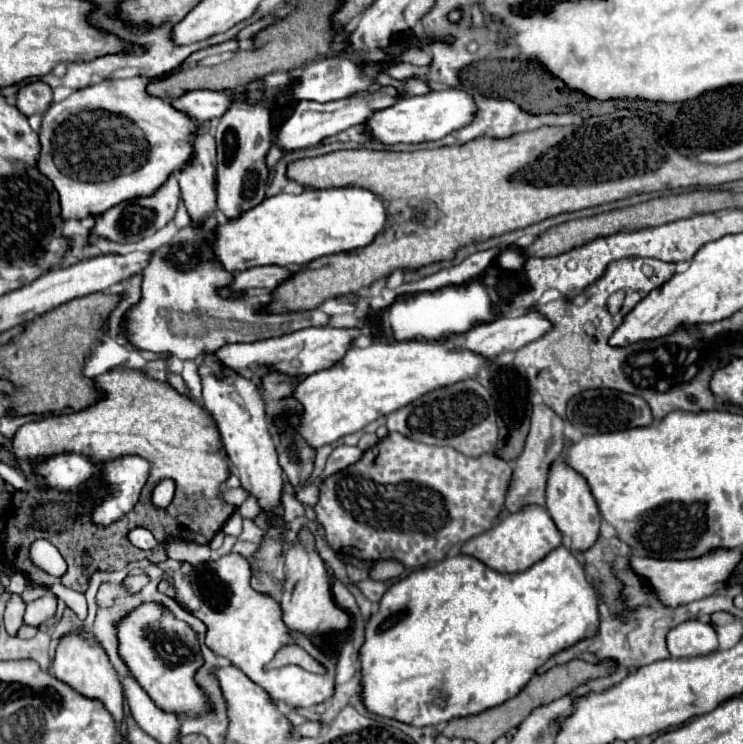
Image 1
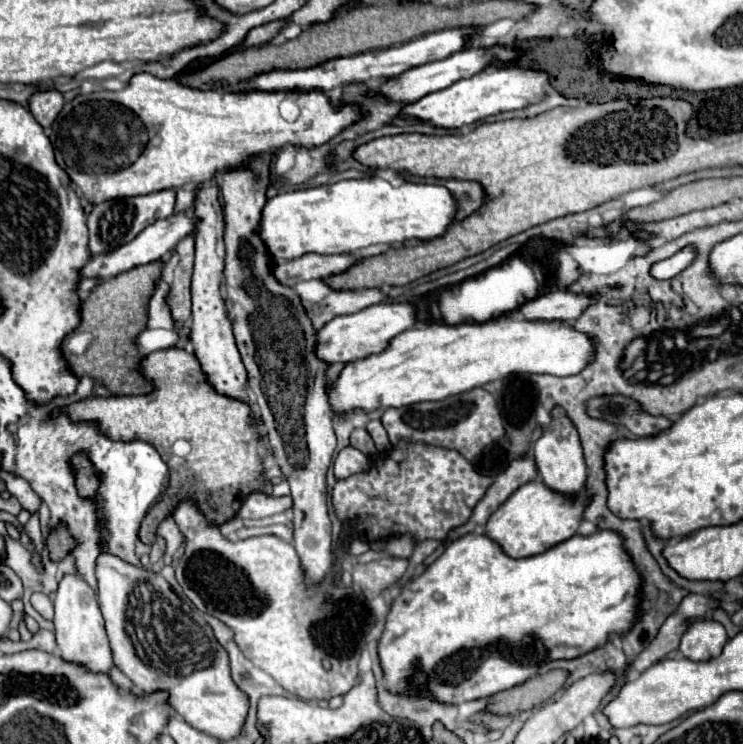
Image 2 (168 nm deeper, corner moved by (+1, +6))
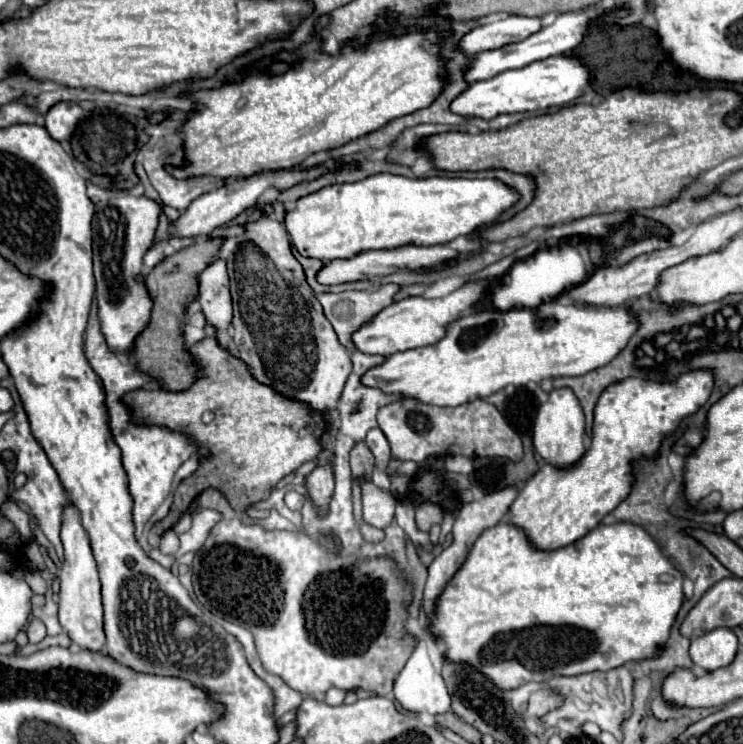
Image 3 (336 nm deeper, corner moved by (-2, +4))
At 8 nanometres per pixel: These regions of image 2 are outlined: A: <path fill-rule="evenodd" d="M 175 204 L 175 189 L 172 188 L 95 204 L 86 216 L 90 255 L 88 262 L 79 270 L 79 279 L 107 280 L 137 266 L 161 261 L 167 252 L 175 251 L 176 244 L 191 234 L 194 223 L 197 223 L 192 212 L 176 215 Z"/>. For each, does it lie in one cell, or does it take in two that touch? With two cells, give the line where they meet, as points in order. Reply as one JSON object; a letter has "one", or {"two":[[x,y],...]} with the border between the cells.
{"A":{"two":[[175,213],[147,225],[131,240],[114,249],[95,255],[90,254]]}}

